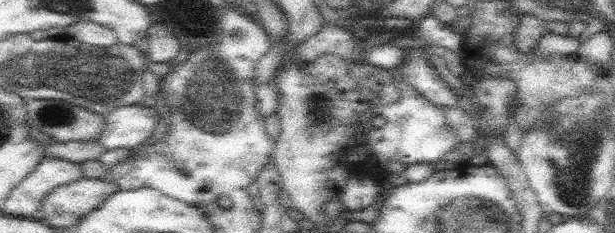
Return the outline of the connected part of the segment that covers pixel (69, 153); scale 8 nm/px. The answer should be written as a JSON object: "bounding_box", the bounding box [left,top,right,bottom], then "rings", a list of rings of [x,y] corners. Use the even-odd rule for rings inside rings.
{"bounding_box":[43,141,107,164],"rings":[[[69,141],[69,142],[55,142],[53,144],[43,144],[45,157],[54,156],[64,158],[69,162],[76,162],[82,164],[88,160],[100,160],[100,158],[107,155],[107,147],[99,144],[97,141]]]}

